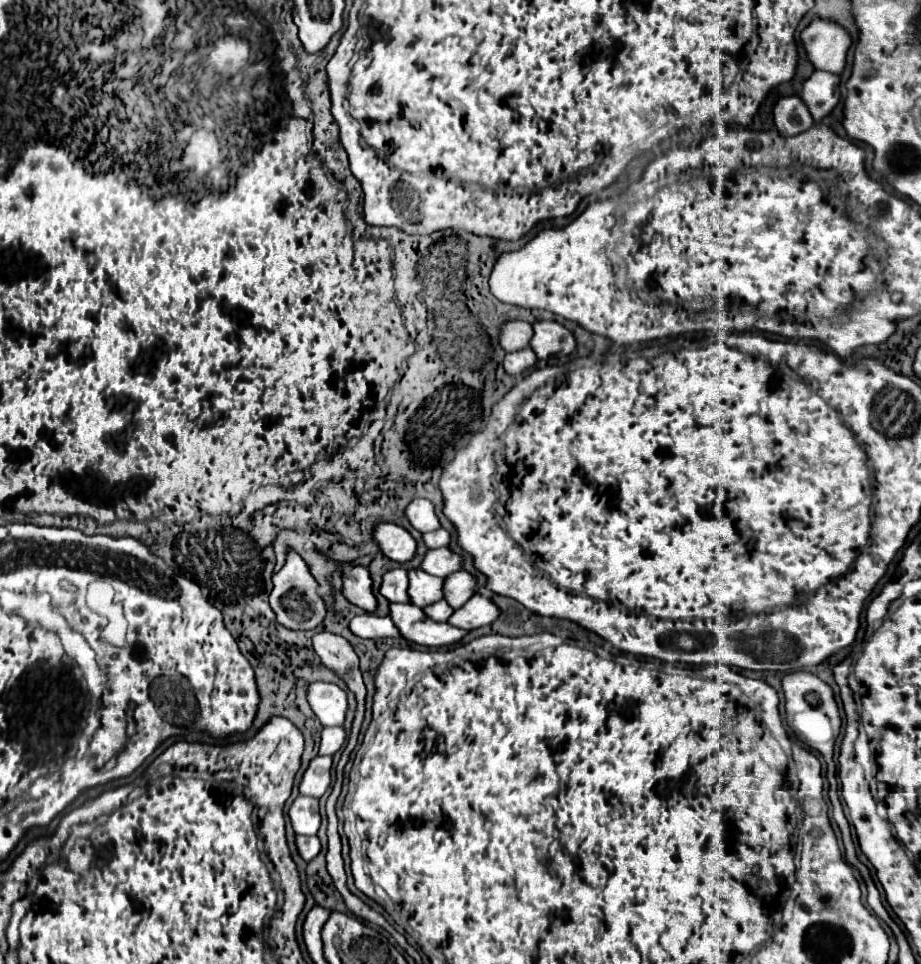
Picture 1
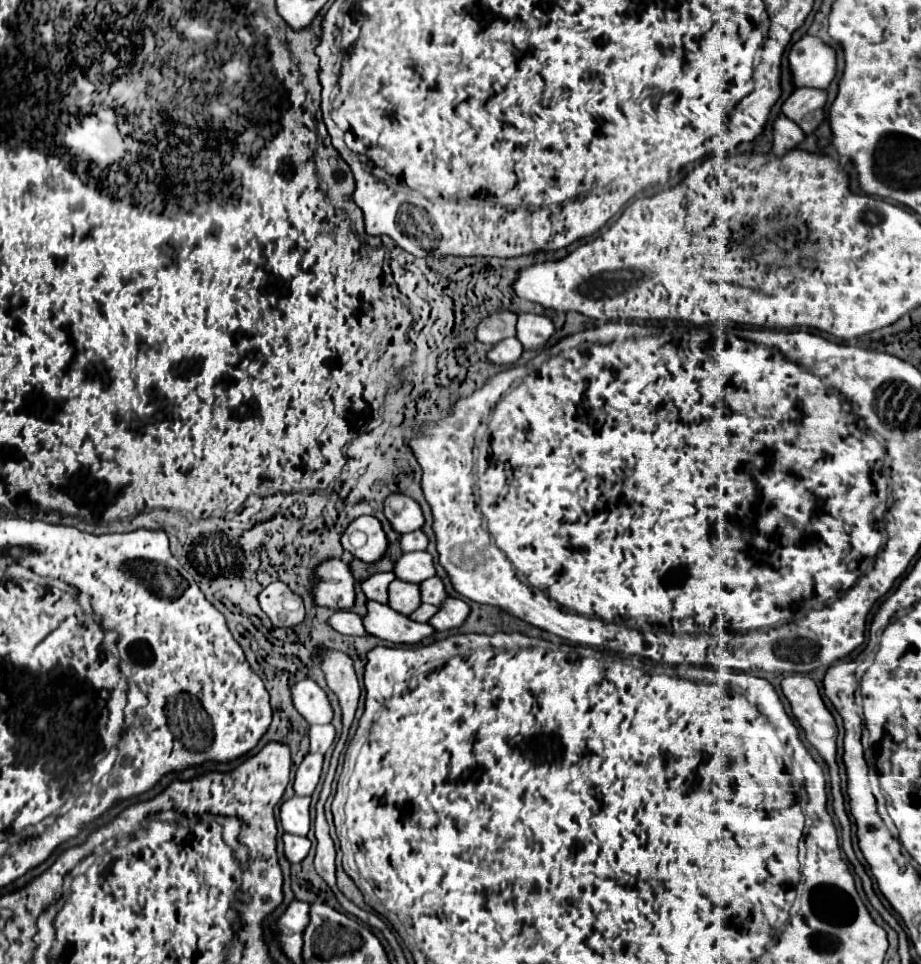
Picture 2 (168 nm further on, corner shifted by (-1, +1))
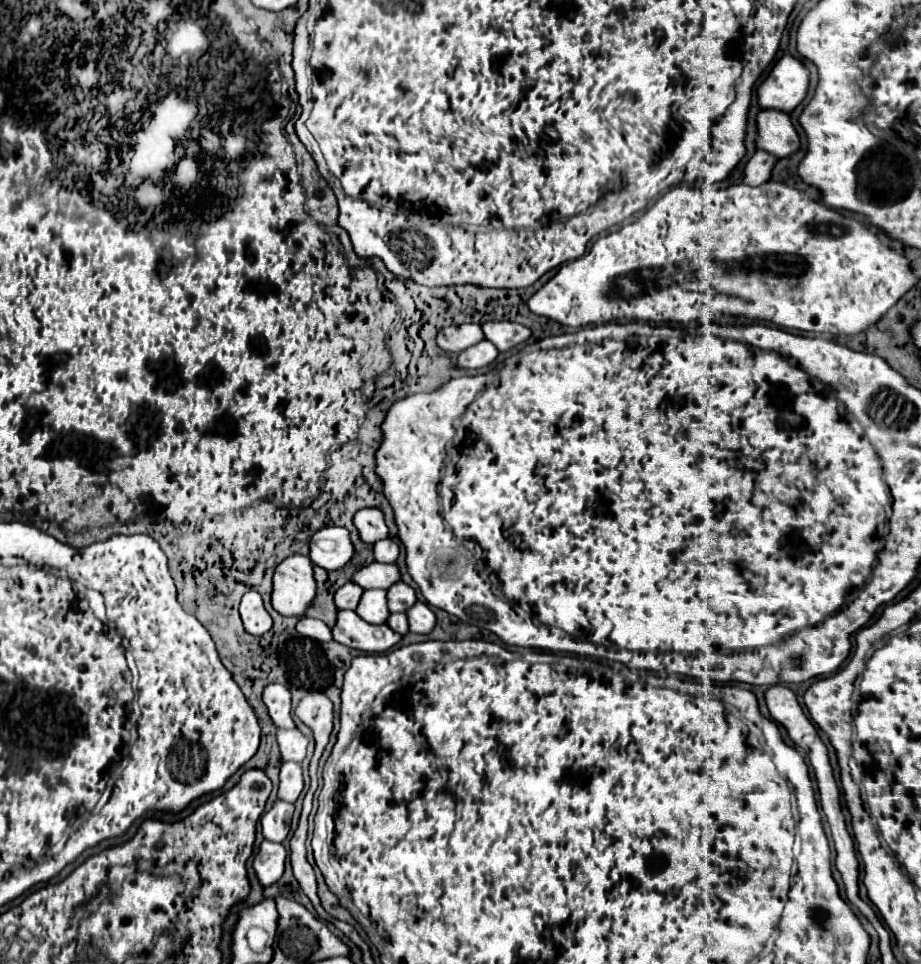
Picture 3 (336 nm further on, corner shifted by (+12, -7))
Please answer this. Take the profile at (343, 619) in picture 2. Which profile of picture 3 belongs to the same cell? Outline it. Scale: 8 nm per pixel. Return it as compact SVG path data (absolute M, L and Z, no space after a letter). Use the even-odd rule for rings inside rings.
M300 617L296 623L296 631L302 637L310 637L316 641L330 641L332 631L320 621L320 619L310 619L310 617Z

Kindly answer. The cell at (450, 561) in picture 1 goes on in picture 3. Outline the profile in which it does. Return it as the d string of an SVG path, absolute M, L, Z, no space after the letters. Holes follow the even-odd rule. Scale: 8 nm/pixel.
M370 563L366 567L356 569L356 573L352 575L350 581L360 585L362 589L388 589L392 583L400 581L400 573L394 563L390 563L390 565Z

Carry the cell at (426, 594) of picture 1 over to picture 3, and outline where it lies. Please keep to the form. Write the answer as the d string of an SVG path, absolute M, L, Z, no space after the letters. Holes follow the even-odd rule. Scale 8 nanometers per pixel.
M368 589L362 593L360 603L356 607L356 613L366 621L380 625L388 619L388 607L386 607L386 591L382 589Z

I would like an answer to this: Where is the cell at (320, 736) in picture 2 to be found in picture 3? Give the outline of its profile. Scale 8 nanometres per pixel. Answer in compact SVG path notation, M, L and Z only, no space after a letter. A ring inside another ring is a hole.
M278 729L276 741L278 741L278 747L280 747L282 761L302 763L302 759L306 757L308 739L298 729Z

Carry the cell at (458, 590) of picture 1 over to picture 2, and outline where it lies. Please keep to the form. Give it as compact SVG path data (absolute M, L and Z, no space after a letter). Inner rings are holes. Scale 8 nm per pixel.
M431 577L431 579L425 579L421 583L421 597L423 597L423 603L431 603L431 605L437 605L441 607L445 601L447 601L447 591L445 591L445 583L441 577Z

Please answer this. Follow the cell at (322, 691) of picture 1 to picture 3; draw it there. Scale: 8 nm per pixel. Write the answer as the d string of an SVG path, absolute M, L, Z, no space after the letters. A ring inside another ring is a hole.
M266 685L262 691L262 701L268 707L268 715L280 729L294 729L290 691L284 685Z

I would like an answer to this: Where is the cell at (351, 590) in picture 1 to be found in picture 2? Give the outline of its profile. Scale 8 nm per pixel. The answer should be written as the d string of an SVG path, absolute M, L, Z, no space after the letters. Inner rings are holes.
M325 561L317 569L317 575L321 579L321 583L313 587L317 605L331 609L351 609L355 605L355 577L347 561Z

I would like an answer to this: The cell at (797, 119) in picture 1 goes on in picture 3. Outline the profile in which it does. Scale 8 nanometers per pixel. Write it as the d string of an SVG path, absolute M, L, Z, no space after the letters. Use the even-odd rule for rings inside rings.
M756 151L748 163L744 165L744 183L750 187L758 187L770 179L770 171L776 159L764 151Z

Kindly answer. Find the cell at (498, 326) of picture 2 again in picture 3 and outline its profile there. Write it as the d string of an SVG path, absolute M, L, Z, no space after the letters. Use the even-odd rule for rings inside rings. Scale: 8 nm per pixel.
M464 323L464 325L450 325L440 329L436 335L436 345L444 351L458 353L482 339L484 337L478 323Z

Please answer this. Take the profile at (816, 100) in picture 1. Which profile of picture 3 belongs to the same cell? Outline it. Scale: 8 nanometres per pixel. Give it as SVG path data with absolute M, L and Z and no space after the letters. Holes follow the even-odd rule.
M760 111L756 117L756 147L774 155L776 159L784 159L792 155L800 147L800 139L796 129L790 123L790 115L782 111Z

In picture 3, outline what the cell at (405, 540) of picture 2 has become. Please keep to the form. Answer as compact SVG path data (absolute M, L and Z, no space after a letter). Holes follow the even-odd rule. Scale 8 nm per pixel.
M382 539L374 543L374 561L378 563L394 563L398 557L400 549L392 539Z

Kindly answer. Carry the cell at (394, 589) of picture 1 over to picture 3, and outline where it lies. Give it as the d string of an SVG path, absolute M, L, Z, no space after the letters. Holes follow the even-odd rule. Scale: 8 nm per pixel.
M346 583L334 593L334 603L338 609L356 609L360 595L362 595L362 587L356 587L354 583Z

